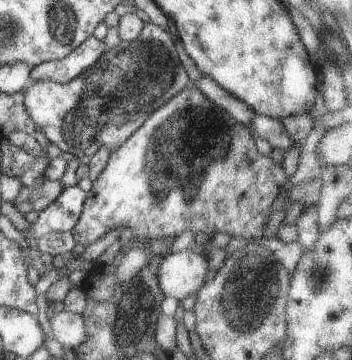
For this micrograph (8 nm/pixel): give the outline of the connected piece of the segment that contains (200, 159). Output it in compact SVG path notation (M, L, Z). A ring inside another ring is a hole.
M191 85L153 112L125 143L112 152L102 174L93 181L78 224L70 232L77 243L87 247L118 225L130 227L138 243L122 257L116 269L117 280L126 287L133 284L139 272L149 264L148 244L159 238L178 237L177 228L187 228L195 236L204 234L208 238L222 232L253 241L263 238L271 206L288 183L291 184L290 178L282 164L258 152L248 126L236 122Z

